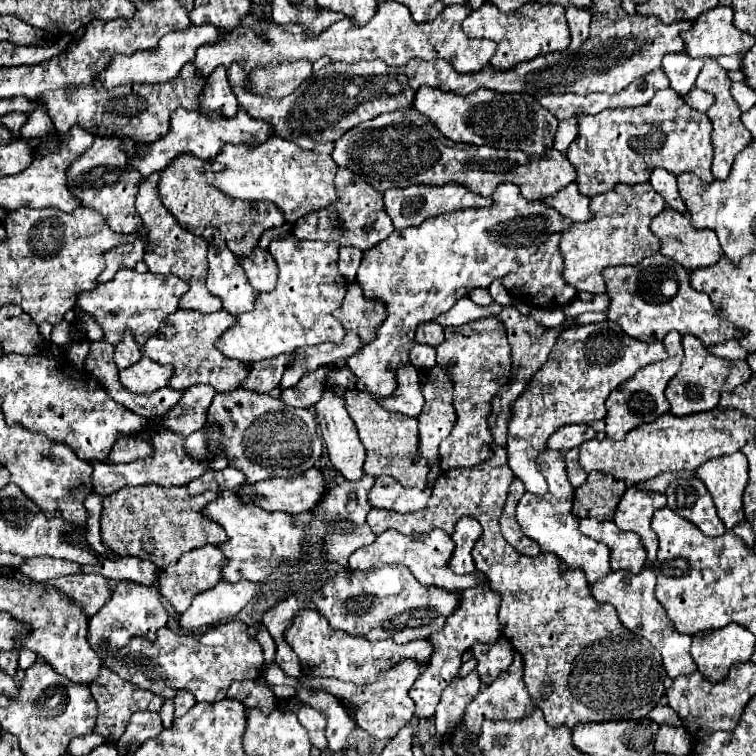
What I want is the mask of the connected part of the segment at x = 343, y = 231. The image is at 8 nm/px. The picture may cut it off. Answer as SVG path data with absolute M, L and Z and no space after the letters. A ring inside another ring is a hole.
M339 170L335 176L335 190L339 194L337 202L329 204L323 210L303 216L293 224L293 234L299 240L335 242L341 248L355 246L359 250L367 250L367 248L375 246L377 242L385 240L393 232L391 218L387 216L387 212L383 208L383 196L379 192L371 190L371 186L367 186L357 174L353 174L349 170ZM381 210L383 210L383 218L381 218ZM325 226L341 226L341 228L325 228Z

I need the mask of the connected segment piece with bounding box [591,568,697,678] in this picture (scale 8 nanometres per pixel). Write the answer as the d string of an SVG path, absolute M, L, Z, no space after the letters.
M649 568L641 570L639 574L627 574L625 570L615 570L615 572L607 574L605 578L599 578L591 586L591 594L595 596L595 600L599 604L615 606L621 624L627 630L635 632L637 636L647 638L661 652L663 666L665 666L669 678L677 678L677 676L685 676L685 674L689 676L689 674L697 672L697 666L689 654L693 638L689 634L681 634L675 630L673 622L667 616L667 610L659 604L653 590L655 590L655 572Z

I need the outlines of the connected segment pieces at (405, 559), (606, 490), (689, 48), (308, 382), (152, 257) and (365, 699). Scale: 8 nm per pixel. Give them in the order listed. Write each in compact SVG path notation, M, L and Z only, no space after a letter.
M439 528L431 530L429 534L419 534L419 536L405 536L397 530L387 530L375 540L375 552L381 562L395 562L395 564L407 566L409 572L415 576L415 580L423 586L439 586L445 590L465 590L465 588L475 586L483 578L481 572L473 576L457 576L457 574L451 574L451 570L447 570L447 558L451 558L453 548L455 544L451 536Z
M589 474L585 484L575 490L573 514L577 518L597 518L597 520L613 520L613 512L623 496L627 486L615 478L607 478L607 474Z
M717 6L703 12L691 22L691 28L683 32L681 38L685 42L685 52L691 54L691 58L743 54L755 44L749 34L733 26L731 6Z
M323 368L303 374L303 378L291 386L291 388L281 388L279 400L287 406L299 406L299 408L309 408L319 402L323 386L327 382L327 372Z
M153 174L151 178L145 178L139 186L137 192L137 202L135 208L143 220L143 224L149 230L147 236L147 248L145 248L145 264L149 266L151 272L159 272L159 274L175 274L181 280L185 280L189 284L189 290L181 296L179 306L183 310L197 310L201 314L209 314L209 312L217 312L223 308L223 302L213 296L207 286L205 286L205 278L207 278L207 240L201 236L195 236L187 230L183 230L177 220L169 214L167 208L163 208L159 194L157 194L157 180L159 176Z
M407 658L395 664L391 670L381 672L375 682L369 682L365 686L347 686L347 682L335 678L313 678L305 674L301 675L300 681L306 681L314 689L324 690L337 696L345 704L349 716L357 722L357 726L363 728L373 740L389 740L415 714L415 702L409 698L409 688L421 674L421 668L423 666L419 662Z

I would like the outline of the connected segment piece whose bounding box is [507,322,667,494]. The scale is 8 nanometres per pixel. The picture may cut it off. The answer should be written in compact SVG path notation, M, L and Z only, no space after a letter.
M607 322L601 324L575 324L565 328L559 336L557 342L547 358L547 362L533 374L533 378L529 380L527 388L519 394L519 398L511 404L511 416L507 420L507 436L509 436L509 468L513 470L513 474L523 480L527 492L533 494L545 494L547 492L547 482L541 476L541 472L535 466L537 456L545 450L547 446L547 438L565 424L589 424L593 420L601 420L605 418L605 398L627 378L631 378L639 368L665 360L667 358L667 350L663 348L663 344L659 340L635 340L631 336L621 336L619 342L619 334L607 334Z

